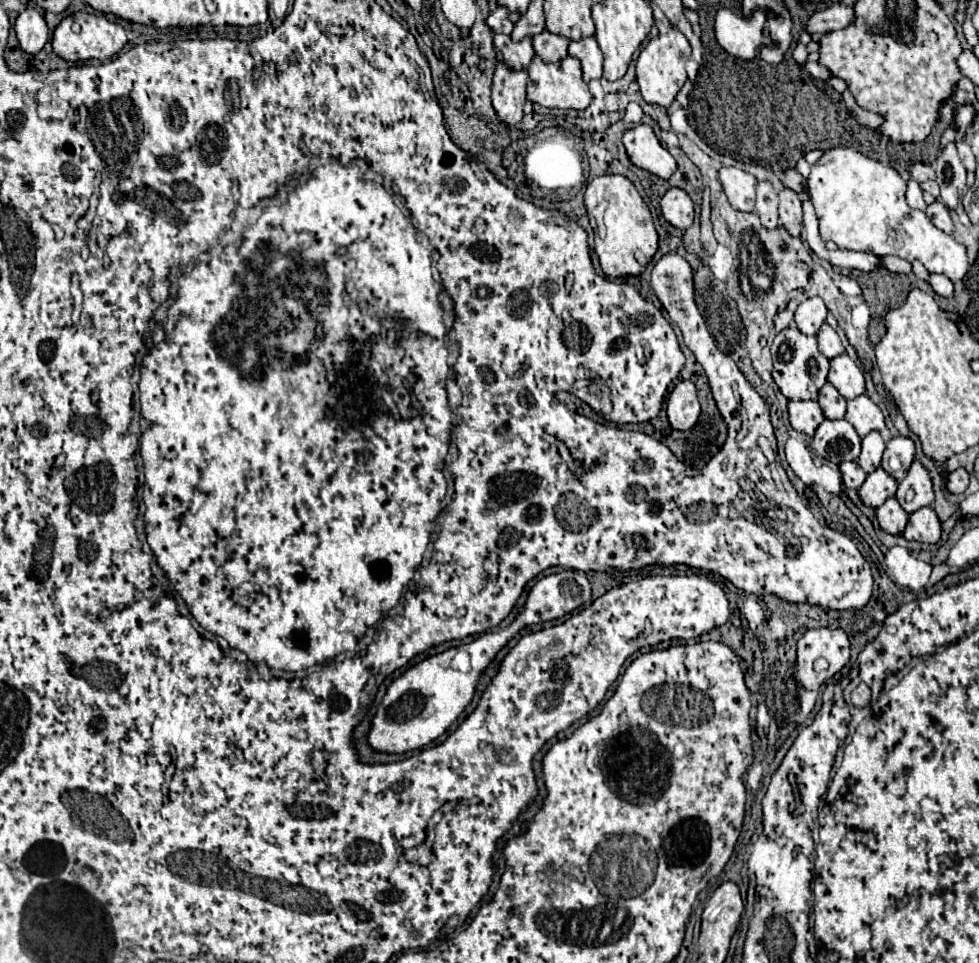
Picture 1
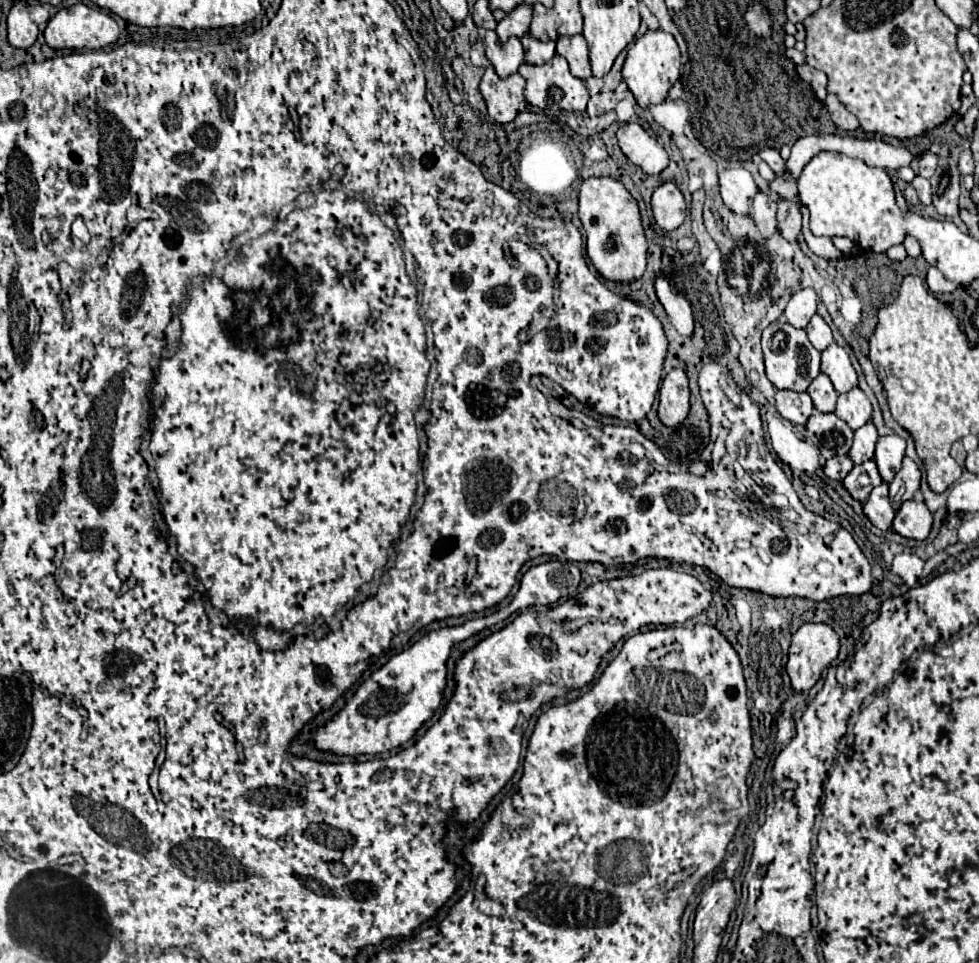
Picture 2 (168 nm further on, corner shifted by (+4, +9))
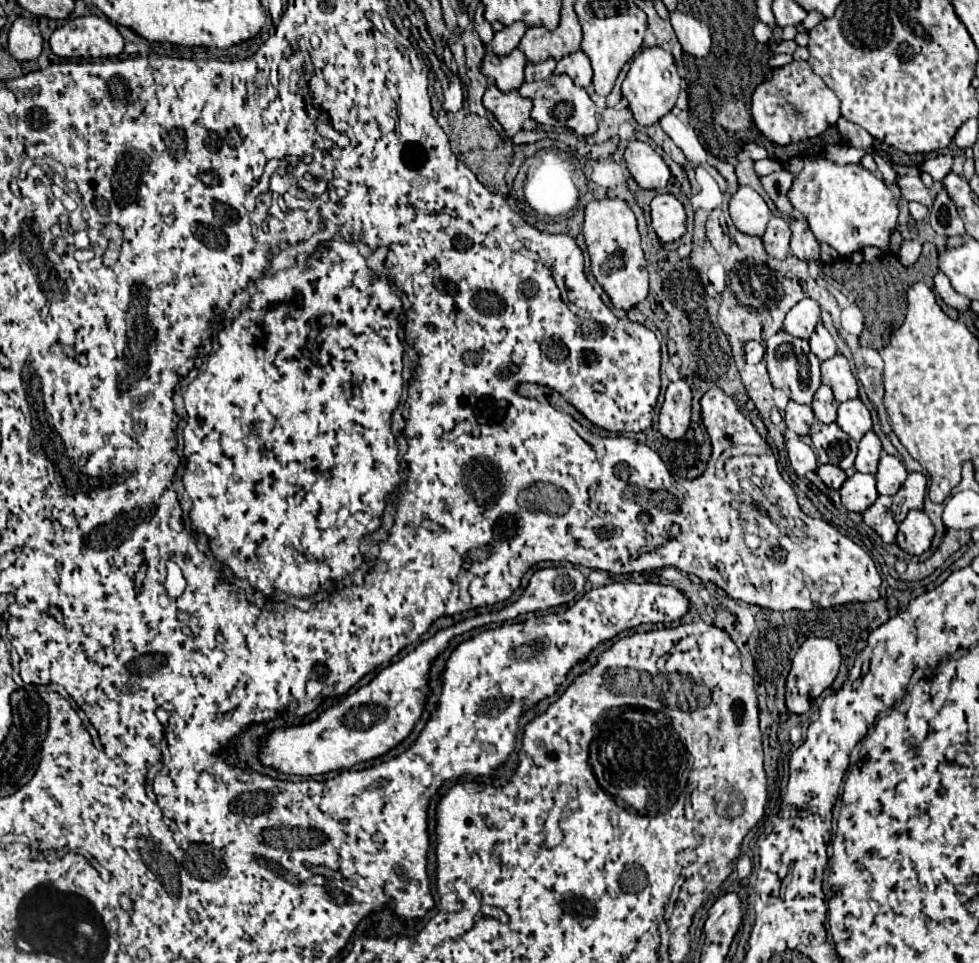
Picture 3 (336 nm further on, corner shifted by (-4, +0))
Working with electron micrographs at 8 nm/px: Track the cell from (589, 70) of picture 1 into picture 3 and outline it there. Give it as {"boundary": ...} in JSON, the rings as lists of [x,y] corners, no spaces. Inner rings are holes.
{"boundary":[[[582,51],[570,53],[566,57],[562,57],[554,69],[554,75],[566,73],[568,77],[572,77],[572,81],[580,87],[590,87],[592,85],[592,67],[588,57]]]}

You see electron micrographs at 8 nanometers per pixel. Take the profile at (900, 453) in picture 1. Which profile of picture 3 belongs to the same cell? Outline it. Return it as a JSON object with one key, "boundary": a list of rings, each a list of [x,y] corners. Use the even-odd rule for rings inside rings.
{"boundary":[[[882,453],[880,457],[880,465],[876,471],[876,489],[880,495],[896,495],[896,491],[902,487],[902,483],[906,481],[906,467],[900,459]]]}

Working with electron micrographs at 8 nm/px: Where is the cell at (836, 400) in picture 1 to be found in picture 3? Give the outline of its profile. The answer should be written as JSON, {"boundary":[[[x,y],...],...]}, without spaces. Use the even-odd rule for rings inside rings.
{"boundary":[[[822,385],[818,391],[816,391],[816,397],[812,401],[812,411],[816,415],[818,421],[822,423],[834,423],[836,421],[836,409],[838,409],[838,401],[834,399],[832,395],[832,389]]]}

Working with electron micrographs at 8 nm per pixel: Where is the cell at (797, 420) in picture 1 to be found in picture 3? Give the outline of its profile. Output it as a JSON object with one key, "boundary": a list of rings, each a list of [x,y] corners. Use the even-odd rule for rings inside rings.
{"boundary":[[[788,401],[786,405],[786,415],[784,415],[788,431],[796,435],[808,435],[812,423],[814,423],[814,413],[810,405],[800,405],[796,401]]]}

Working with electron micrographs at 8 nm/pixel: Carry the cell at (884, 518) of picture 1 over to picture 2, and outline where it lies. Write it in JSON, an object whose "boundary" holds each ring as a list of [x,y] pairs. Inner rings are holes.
{"boundary":[[[882,482],[880,486],[876,486],[872,490],[872,494],[868,496],[868,500],[864,502],[864,514],[870,518],[870,522],[880,528],[882,532],[890,530],[892,526],[892,520],[896,516],[896,510],[892,508],[890,504],[890,498],[888,498],[888,484]]]}

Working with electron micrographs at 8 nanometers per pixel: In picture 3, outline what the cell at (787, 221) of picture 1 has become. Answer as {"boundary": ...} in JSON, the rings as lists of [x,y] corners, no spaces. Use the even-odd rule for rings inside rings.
{"boundary":[[[794,219],[790,221],[790,229],[792,229],[792,241],[790,241],[792,255],[796,255],[802,261],[820,261],[820,243],[808,229],[808,223]]]}

